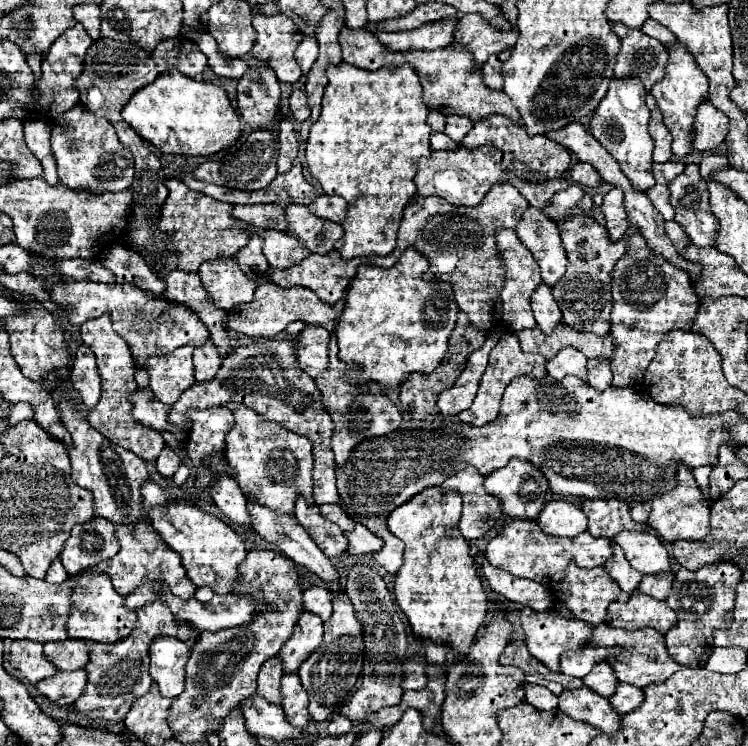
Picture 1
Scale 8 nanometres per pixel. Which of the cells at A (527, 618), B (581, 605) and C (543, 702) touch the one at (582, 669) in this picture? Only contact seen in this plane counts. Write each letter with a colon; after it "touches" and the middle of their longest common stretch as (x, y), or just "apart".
A: touches (568, 650)
B: apart
C: apart

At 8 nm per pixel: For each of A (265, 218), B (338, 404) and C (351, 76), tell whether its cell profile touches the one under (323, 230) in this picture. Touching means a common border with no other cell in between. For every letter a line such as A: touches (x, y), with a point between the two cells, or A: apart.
A: touches (286, 219)
B: apart
C: touches (341, 237)

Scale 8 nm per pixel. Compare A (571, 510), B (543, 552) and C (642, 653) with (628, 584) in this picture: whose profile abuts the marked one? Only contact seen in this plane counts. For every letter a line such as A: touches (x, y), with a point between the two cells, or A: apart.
A: apart
B: touches (609, 557)
C: apart

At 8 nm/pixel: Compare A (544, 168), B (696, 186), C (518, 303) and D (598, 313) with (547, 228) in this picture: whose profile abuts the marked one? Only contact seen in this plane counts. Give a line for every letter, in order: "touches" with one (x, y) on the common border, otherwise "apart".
A: apart
B: apart
C: touches (529, 252)
D: touches (565, 254)

